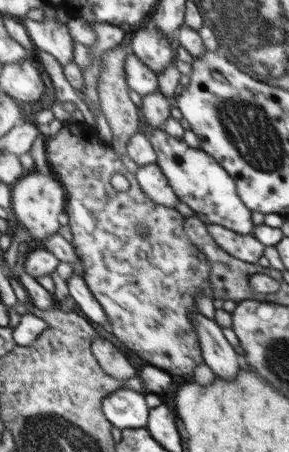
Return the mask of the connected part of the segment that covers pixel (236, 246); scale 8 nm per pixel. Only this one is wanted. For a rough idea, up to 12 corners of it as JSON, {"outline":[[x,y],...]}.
{"outline":[[217,224],[207,231],[221,249],[242,262],[257,263],[264,254],[252,234]]}

